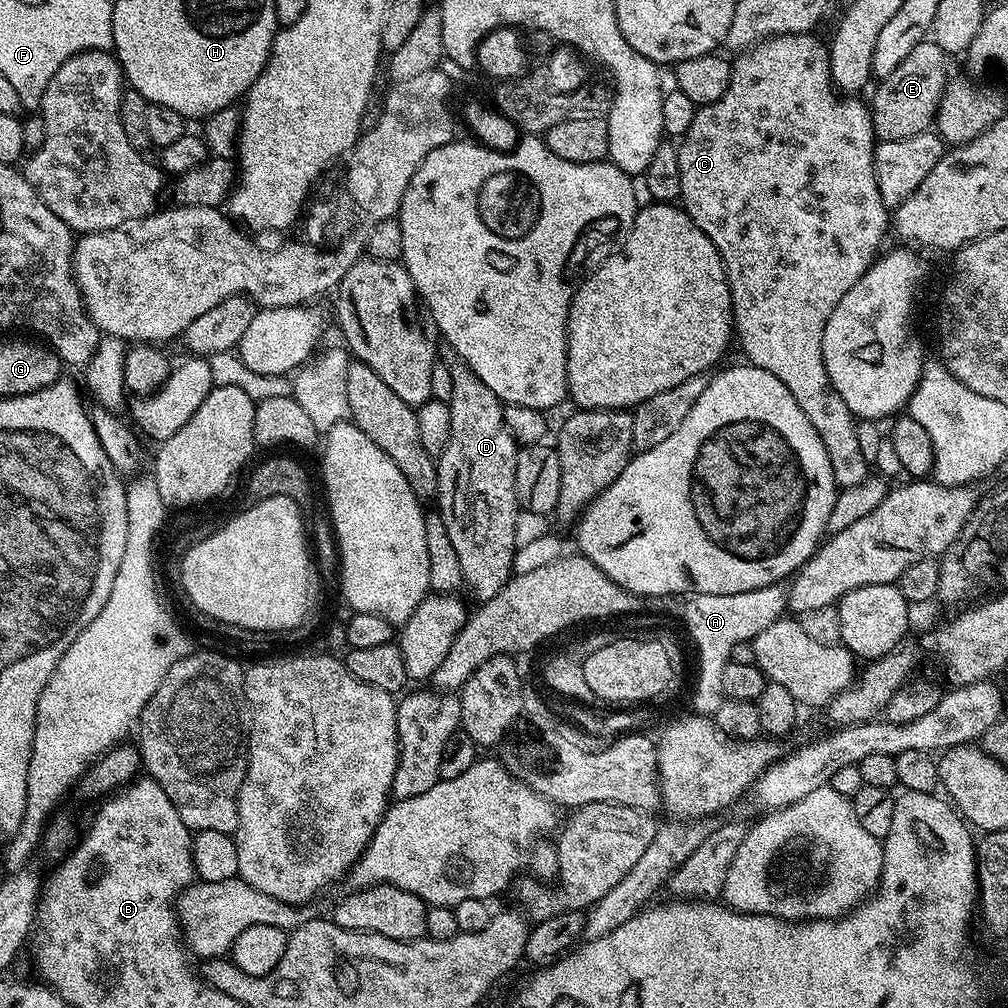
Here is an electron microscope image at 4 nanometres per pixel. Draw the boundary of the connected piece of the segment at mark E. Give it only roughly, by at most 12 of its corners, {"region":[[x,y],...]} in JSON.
{"region":[[925,38],[870,99],[877,141],[933,127],[950,79]]}

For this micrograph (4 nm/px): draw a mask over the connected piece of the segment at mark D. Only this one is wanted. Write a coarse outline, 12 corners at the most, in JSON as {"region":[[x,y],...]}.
{"region":[[459,358],[438,511],[467,591],[514,575],[518,445]]}

